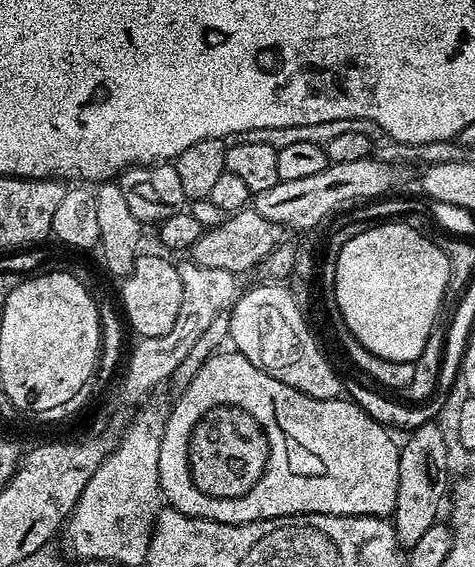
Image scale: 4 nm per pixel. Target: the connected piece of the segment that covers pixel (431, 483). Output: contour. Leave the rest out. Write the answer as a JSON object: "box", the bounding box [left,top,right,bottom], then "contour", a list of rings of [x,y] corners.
{"box":[392,424,450,548],"contour":[[[438,424],[420,426],[407,438],[410,439],[406,443],[403,441],[398,451],[398,487],[396,488],[396,504],[392,515],[394,535],[399,546],[403,548],[409,548],[412,544],[416,544],[416,540],[420,540],[420,536],[424,536],[424,532],[428,532],[428,528],[432,528],[439,521],[438,509],[441,506],[443,509],[444,499],[448,494],[446,469],[450,466],[450,450],[446,447],[446,438],[442,435]]]}

